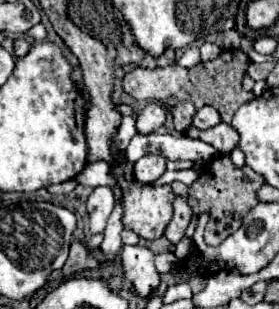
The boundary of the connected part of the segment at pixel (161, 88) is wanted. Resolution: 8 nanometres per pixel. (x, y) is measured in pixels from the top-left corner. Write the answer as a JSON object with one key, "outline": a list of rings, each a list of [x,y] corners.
{"outline":[[[224,49],[214,61],[206,61],[206,63],[198,63],[196,67],[184,69],[178,63],[172,63],[168,67],[156,67],[156,69],[144,69],[144,67],[136,67],[134,71],[126,73],[122,87],[128,95],[132,95],[138,101],[162,101],[172,109],[172,117],[174,117],[174,129],[178,133],[186,133],[188,127],[192,127],[192,117],[196,115],[196,111],[204,105],[212,105],[224,123],[232,121],[234,111],[252,101],[254,93],[252,91],[244,91],[242,89],[242,79],[248,71],[250,59],[246,57],[246,53],[242,49]]]}

